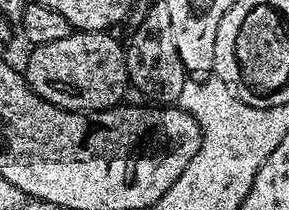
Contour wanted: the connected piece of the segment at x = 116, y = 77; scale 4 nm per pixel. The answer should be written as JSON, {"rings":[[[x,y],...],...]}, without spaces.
{"rings":[[[71,31],[68,39],[55,39],[53,43],[33,46],[29,50],[30,58],[26,61],[26,69],[24,68],[30,90],[61,109],[97,111],[113,109],[123,104],[130,76],[126,70],[126,50],[123,42],[118,42],[114,35],[110,31]]]}

